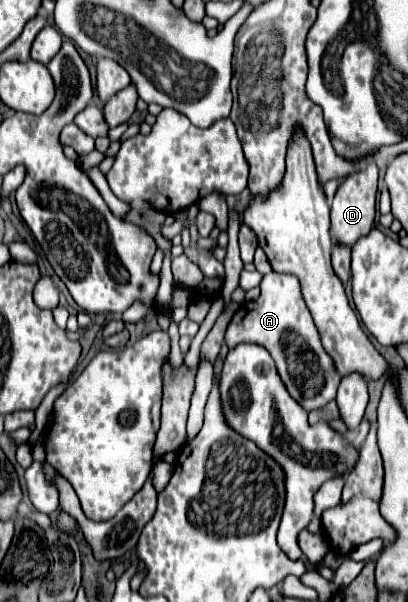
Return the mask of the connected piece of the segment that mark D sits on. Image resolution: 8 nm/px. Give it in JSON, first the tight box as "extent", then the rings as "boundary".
{"extent":[331,162,377,246],"boundary":[[[371,162],[365,170],[359,170],[343,180],[331,204],[331,236],[341,246],[353,246],[359,238],[369,234],[375,218],[375,194],[377,194],[377,166]]]}

